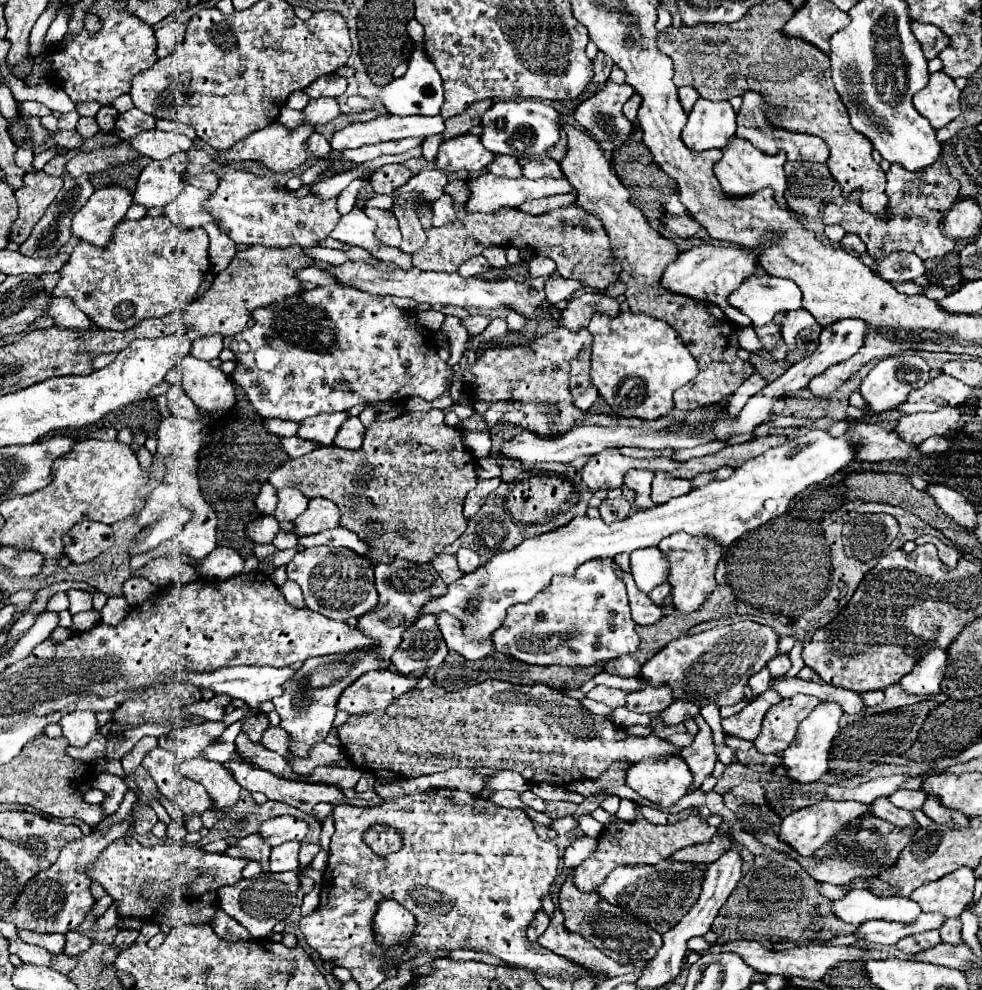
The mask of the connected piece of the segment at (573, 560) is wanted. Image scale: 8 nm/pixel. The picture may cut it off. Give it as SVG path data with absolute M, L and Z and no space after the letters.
M809 428L805 434L747 460L743 466L735 468L733 476L727 480L713 480L685 496L671 498L661 506L635 512L621 522L613 522L611 526L601 518L593 520L587 516L577 516L567 526L535 536L531 540L523 540L517 548L493 556L485 566L453 582L447 594L425 604L419 617L449 612L463 622L467 634L471 634L473 640L491 638L493 630L503 624L507 608L533 600L535 594L541 592L555 574L575 572L577 566L593 558L605 560L615 558L621 552L657 546L663 538L679 530L685 530L693 536L711 536L723 546L733 544L745 532L781 516L799 492L833 476L851 460L855 460L855 448L849 444L847 436L831 438L827 430Z

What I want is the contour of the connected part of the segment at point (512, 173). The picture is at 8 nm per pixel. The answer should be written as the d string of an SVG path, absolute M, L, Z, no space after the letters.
M495 154L495 160L487 166L489 172L497 174L497 176L507 176L507 178L517 178L521 174L521 166L517 162L517 158L513 156L499 156Z

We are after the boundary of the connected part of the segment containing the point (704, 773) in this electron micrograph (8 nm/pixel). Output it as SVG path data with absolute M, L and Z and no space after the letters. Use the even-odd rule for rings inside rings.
M697 716L695 722L699 726L699 734L695 736L693 744L683 748L683 756L681 756L687 762L687 766L691 766L691 774L695 776L695 784L691 784L691 792L701 788L701 784L713 772L713 766L717 762L711 728L703 720L703 716Z

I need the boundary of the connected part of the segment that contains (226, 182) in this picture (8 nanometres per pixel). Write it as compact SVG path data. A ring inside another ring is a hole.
M225 166L217 192L211 194L205 208L213 214L221 230L237 244L263 244L273 248L287 248L299 244L301 248L317 246L331 234L339 222L335 200L319 200L313 194L295 198L287 188L277 186L269 178L259 178L247 170Z

